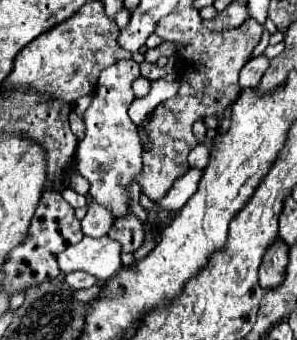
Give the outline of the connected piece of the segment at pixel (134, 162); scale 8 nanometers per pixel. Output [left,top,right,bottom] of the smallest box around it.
[75,60,143,220]

